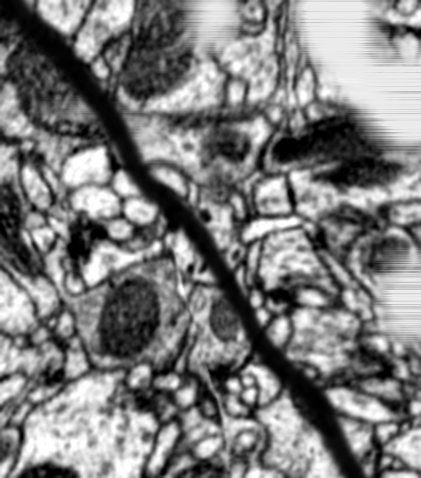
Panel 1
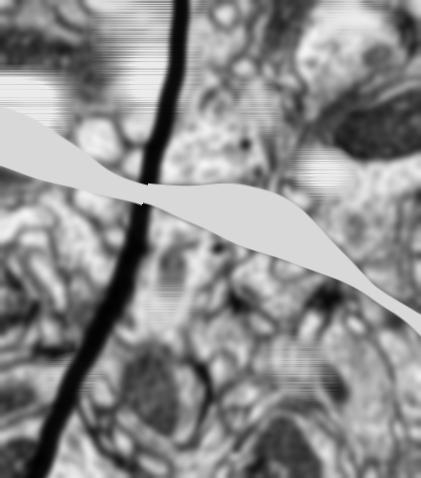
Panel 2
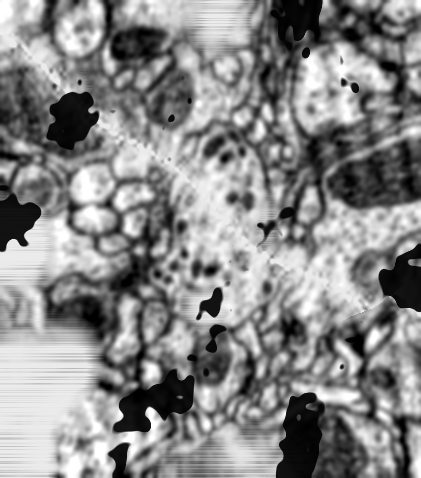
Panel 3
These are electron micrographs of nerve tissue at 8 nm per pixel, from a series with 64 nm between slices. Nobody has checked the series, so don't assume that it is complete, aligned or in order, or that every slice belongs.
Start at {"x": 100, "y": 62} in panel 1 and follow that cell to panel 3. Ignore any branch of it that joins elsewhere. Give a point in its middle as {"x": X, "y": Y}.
{"x": 124, "y": 79}

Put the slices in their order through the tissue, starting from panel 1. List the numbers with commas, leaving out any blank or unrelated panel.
1, 3, 2

